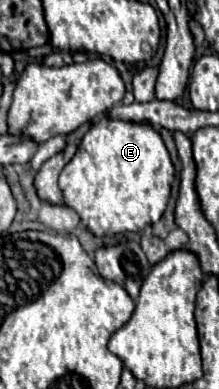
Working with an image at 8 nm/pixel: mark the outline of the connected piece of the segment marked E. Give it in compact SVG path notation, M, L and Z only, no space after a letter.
M96 117L76 155L60 173L64 205L80 215L94 237L138 233L158 223L174 181L174 165L160 133L150 125Z

